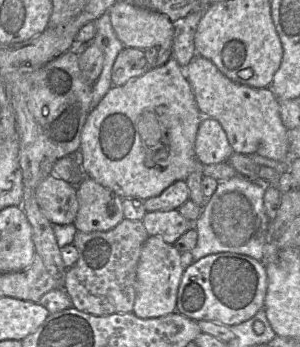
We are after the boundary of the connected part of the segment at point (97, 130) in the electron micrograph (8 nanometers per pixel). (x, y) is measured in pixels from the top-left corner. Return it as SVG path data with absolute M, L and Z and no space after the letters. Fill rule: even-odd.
M171 57L163 66L150 68L143 75L130 79L124 85L112 86L103 99L91 109L81 134L79 152L82 171L86 177L90 177L122 198L138 198L143 201L160 195L178 180L185 181L195 171L201 171L203 176L209 176L218 181L235 177L238 173L228 162L205 165L197 159L195 141L202 118L203 115L199 111L185 70L174 57ZM158 106L165 107L165 113L162 116L157 114L162 137L153 147L148 147L139 133L139 120L144 111L156 112L155 109ZM161 147L167 150L165 159L158 158L158 150Z

